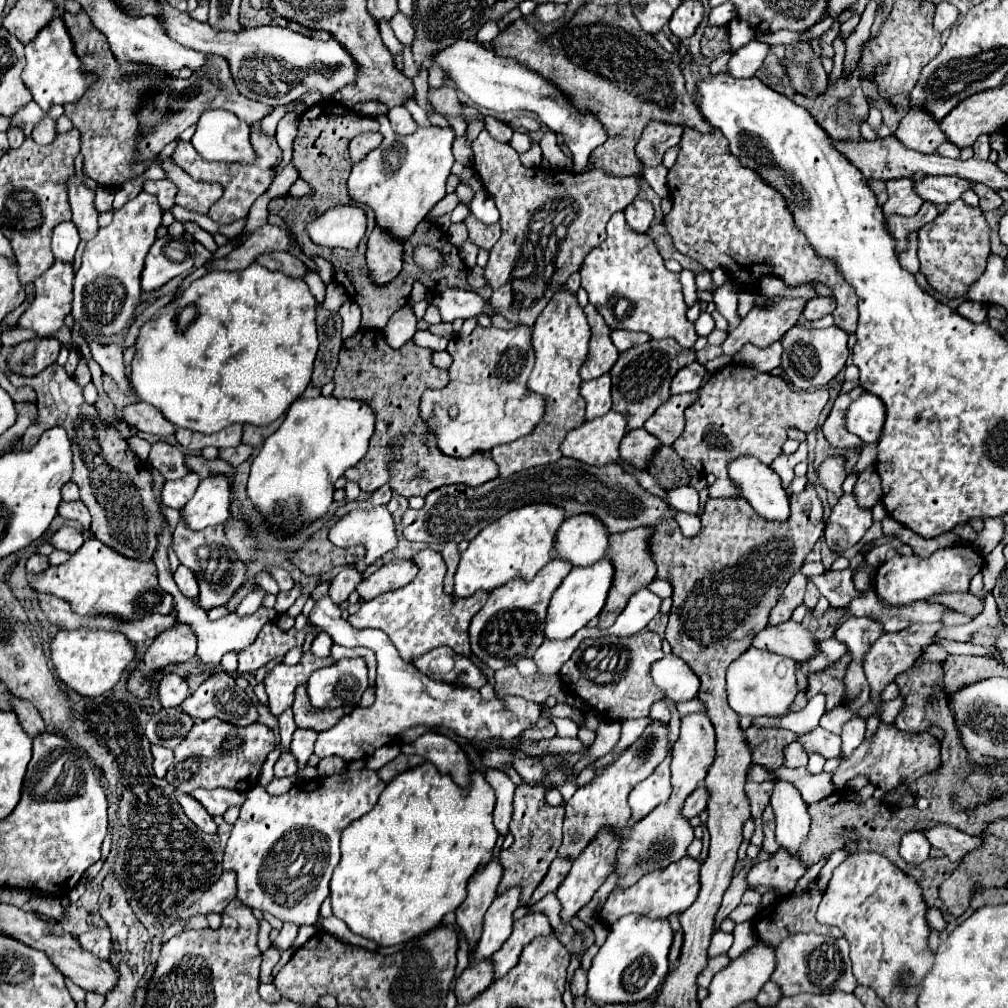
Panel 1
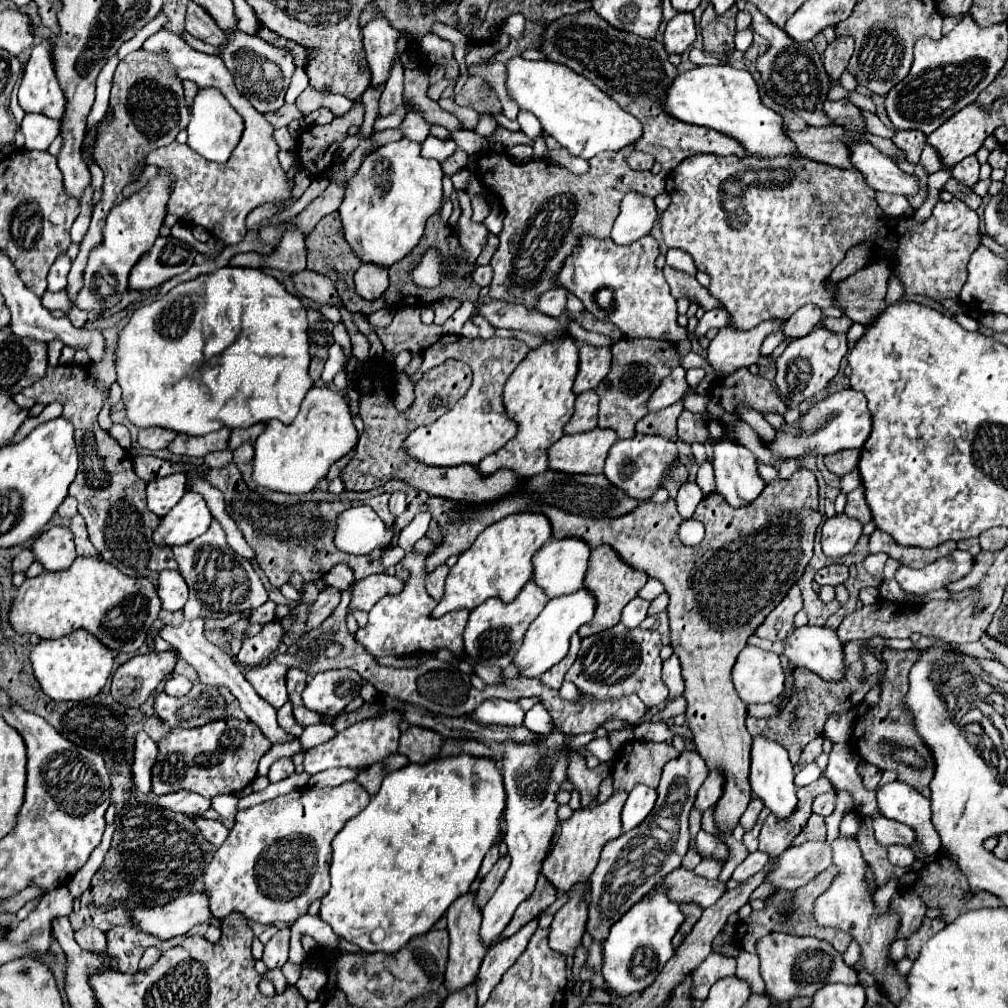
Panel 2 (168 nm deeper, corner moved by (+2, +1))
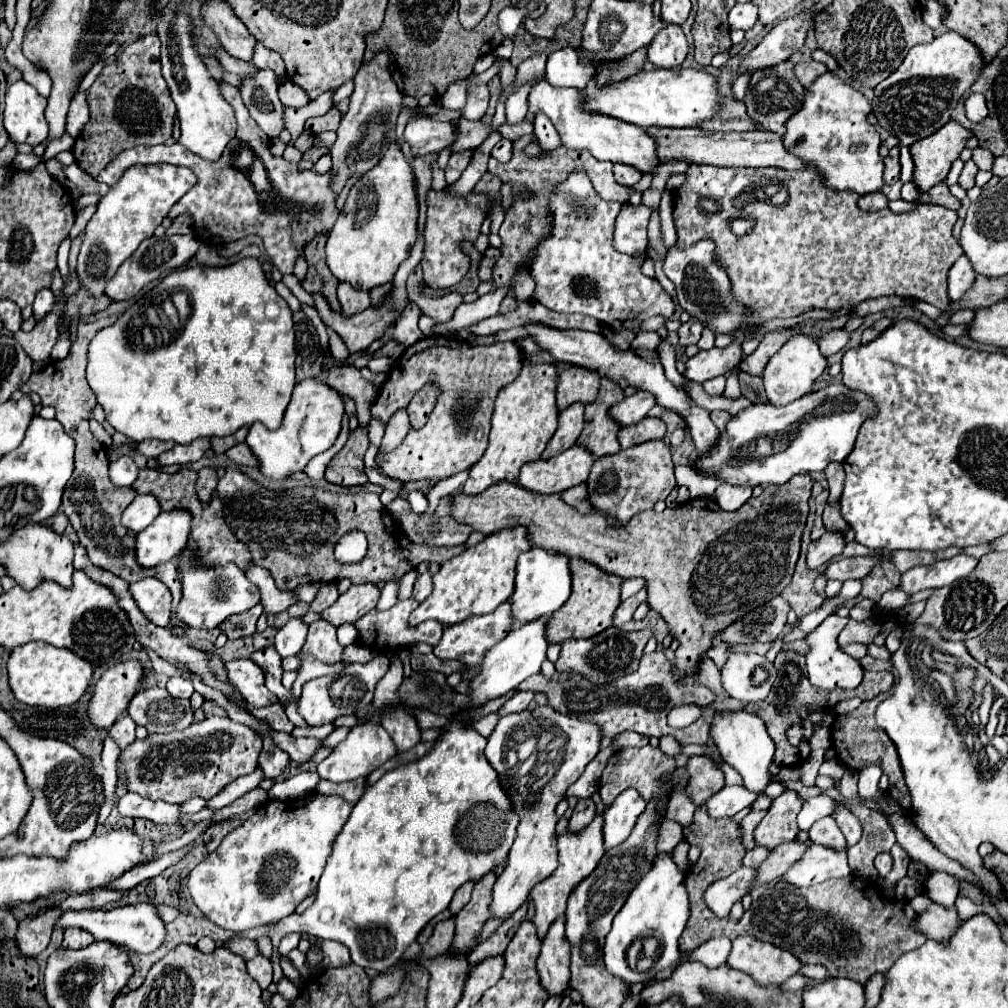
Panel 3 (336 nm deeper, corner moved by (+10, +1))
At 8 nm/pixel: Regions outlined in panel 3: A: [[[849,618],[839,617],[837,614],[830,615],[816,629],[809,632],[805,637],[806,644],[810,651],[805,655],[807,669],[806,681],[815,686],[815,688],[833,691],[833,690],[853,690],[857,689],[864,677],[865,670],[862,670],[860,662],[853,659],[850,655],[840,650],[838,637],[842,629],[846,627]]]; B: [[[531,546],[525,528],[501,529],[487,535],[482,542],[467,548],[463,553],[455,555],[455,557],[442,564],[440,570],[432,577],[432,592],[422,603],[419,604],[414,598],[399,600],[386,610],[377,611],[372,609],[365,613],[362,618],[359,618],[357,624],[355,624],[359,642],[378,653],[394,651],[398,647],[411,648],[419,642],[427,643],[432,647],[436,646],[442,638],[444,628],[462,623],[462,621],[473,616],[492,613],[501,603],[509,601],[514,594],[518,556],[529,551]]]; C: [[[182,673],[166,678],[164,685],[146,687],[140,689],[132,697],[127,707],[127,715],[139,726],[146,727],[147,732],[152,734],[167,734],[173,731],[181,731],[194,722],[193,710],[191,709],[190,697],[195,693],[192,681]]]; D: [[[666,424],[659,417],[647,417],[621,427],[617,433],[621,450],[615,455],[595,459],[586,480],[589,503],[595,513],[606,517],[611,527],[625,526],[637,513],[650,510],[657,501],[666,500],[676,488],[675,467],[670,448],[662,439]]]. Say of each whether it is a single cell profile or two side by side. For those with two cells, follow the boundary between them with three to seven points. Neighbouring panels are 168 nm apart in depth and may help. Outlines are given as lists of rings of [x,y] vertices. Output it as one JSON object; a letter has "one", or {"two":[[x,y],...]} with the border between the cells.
{"A":"one","B":{"two":[[418,603],[407,619],[411,626],[432,619],[437,620],[444,627]]},"C":{"two":[[163,685],[172,696],[188,699]]},"D":{"two":[[661,440],[657,438],[646,440],[621,450]]}}

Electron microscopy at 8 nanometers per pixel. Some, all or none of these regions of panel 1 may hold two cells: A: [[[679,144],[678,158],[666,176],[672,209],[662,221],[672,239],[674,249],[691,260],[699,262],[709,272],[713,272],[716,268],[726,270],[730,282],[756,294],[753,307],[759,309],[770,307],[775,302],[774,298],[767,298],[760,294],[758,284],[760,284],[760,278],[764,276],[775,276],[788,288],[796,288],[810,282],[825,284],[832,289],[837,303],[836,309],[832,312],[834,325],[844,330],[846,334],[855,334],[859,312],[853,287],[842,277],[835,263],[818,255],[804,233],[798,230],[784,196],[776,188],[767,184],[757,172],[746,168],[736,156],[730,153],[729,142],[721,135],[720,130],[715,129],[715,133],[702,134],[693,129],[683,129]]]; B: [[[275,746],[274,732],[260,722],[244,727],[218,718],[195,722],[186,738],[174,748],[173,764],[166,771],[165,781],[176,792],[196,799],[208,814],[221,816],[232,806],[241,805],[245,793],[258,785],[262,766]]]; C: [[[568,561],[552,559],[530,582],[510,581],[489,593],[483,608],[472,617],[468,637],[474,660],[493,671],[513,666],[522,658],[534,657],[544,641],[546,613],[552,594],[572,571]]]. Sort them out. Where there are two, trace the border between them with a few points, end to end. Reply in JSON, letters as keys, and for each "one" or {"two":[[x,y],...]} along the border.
{"A":"one","B":{"two":[[189,793],[192,789],[198,787],[237,789],[244,793]]},"C":"one"}

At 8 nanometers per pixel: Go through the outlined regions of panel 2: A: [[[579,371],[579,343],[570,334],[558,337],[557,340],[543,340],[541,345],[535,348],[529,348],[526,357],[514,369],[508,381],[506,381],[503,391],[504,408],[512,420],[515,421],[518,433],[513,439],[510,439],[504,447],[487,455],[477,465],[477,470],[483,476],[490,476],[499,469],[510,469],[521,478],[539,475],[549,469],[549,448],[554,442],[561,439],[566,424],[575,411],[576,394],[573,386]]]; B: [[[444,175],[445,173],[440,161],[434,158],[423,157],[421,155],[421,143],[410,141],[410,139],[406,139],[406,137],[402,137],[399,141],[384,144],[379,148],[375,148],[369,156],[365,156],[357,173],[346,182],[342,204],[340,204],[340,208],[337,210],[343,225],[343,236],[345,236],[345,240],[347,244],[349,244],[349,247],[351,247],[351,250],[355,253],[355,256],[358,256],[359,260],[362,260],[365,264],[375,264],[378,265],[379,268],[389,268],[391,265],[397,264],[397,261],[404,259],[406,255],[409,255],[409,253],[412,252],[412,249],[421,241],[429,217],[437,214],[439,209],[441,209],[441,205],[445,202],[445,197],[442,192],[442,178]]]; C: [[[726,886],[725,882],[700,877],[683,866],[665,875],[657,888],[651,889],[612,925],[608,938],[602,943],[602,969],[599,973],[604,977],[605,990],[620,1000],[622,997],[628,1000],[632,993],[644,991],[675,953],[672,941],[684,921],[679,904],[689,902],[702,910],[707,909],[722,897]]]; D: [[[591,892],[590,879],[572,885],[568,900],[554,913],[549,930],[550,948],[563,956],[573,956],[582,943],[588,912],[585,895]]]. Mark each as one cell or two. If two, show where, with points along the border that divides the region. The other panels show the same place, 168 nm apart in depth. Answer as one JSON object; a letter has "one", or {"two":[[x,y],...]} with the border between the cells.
{"A":"one","B":"one","C":{"two":[[645,898],[652,896],[661,889],[672,901],[678,904]]},"D":"one"}

